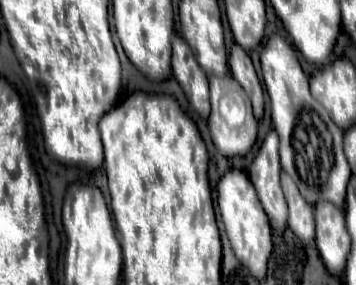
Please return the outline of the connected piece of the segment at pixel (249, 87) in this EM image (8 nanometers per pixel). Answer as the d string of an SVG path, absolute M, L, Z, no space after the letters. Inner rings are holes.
M234 44L232 50L230 50L228 66L230 66L232 76L240 82L240 86L244 88L244 92L250 96L256 118L262 118L262 112L264 112L264 92L262 92L258 74L254 70L252 58L248 56L248 52L242 46Z

